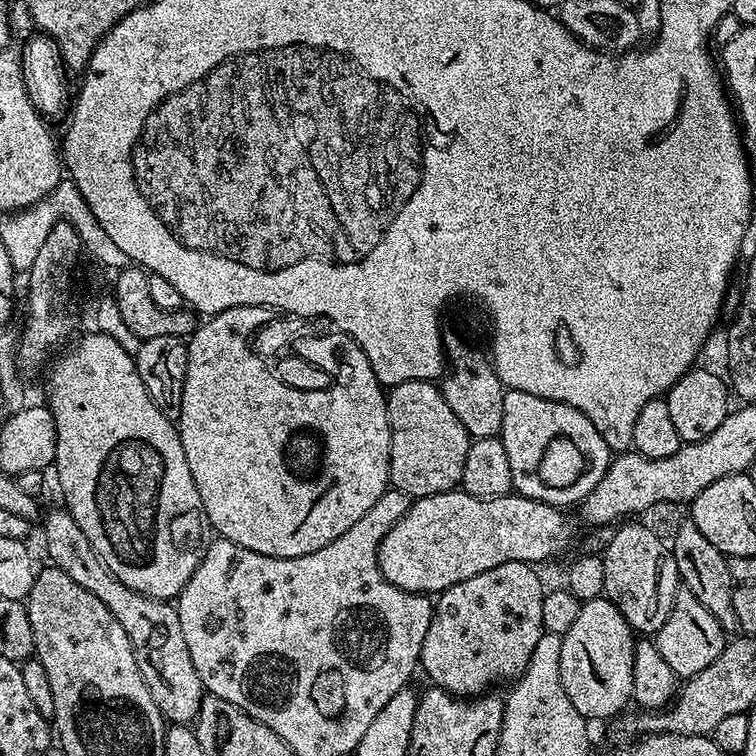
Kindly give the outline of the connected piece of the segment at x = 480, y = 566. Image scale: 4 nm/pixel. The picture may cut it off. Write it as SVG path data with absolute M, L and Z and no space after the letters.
M463 490L421 496L409 503L404 517L388 531L386 538L382 538L378 564L386 582L407 592L421 594L439 594L450 586L458 586L458 582L466 582L466 578L474 578L474 574L482 574L482 570L494 570L494 566L502 566L502 562L517 560L523 564L540 566L543 560L552 560L571 544L573 547L572 520L564 512L567 511L557 505L531 500L519 494L499 496L493 500L483 500Z

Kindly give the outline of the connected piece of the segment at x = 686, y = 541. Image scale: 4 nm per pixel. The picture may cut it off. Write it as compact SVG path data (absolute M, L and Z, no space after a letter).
M684 520L677 532L670 539L670 551L674 562L678 566L681 585L718 618L718 622L724 628L725 633L732 634L740 627L738 614L734 614L734 598L732 589L734 587L734 568L731 568L729 557L713 546L698 530L691 520Z

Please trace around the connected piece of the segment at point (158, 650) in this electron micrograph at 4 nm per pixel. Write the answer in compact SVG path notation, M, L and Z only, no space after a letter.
M57 506L43 513L44 548L48 551L51 567L61 568L78 586L90 590L94 598L100 599L118 618L122 630L126 630L126 638L130 638L134 658L138 662L138 670L142 670L142 678L146 682L146 690L150 690L150 698L164 715L165 721L172 724L191 725L200 713L201 702L205 695L204 684L198 678L194 668L194 658L190 658L190 649L186 647L186 637L182 635L182 622L178 622L175 603L167 600L155 600L146 594L138 594L138 590L130 590L126 582L122 582L108 569L106 562L90 546L90 538L82 534L82 526L74 522L74 518L63 506Z

